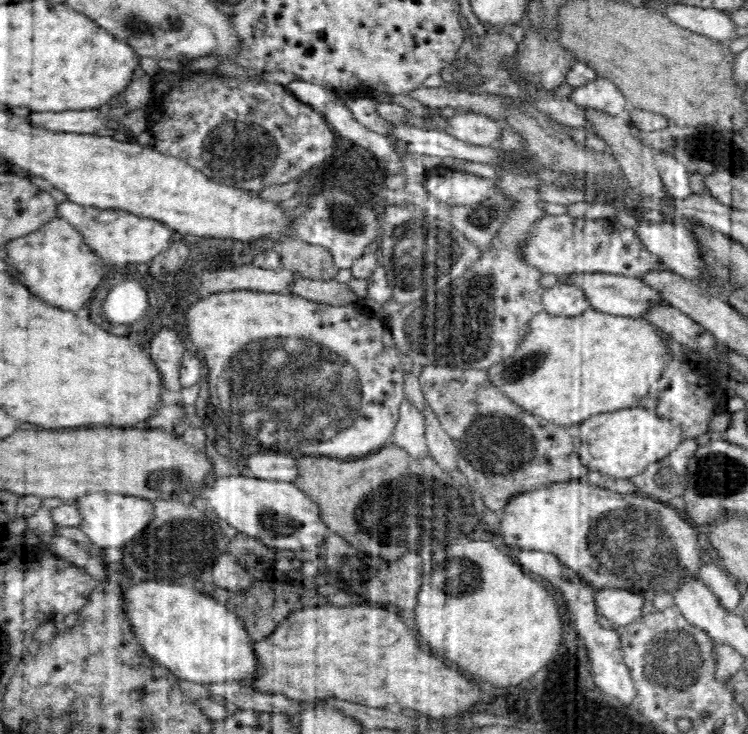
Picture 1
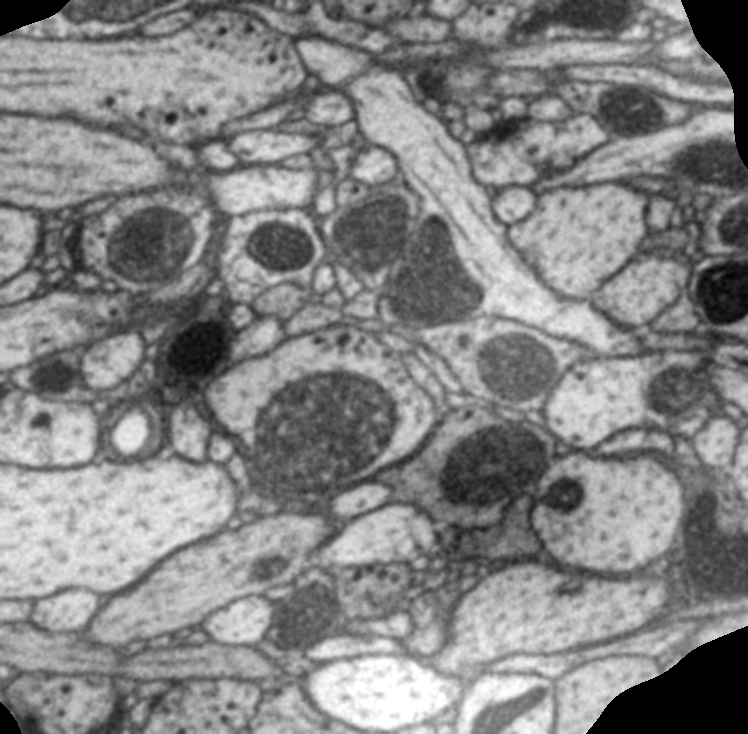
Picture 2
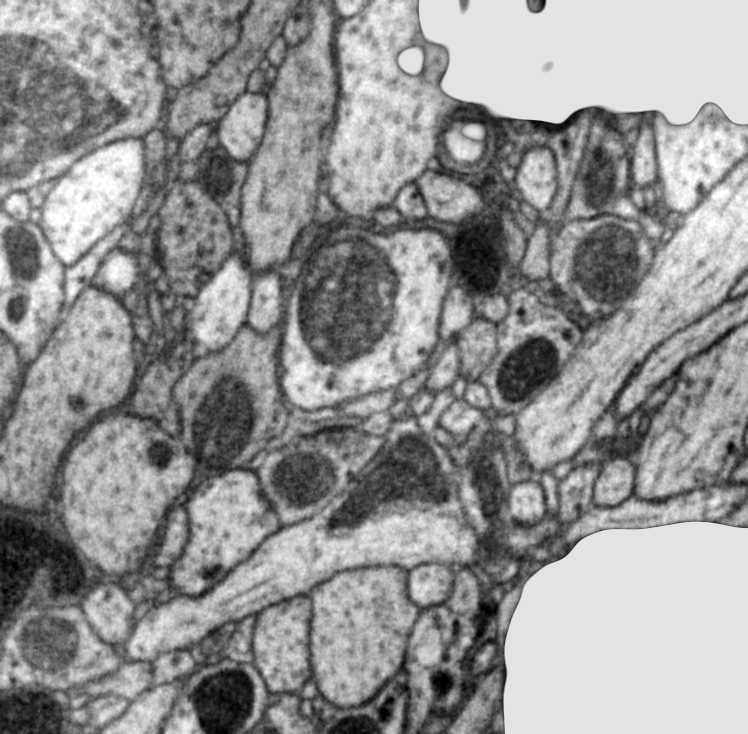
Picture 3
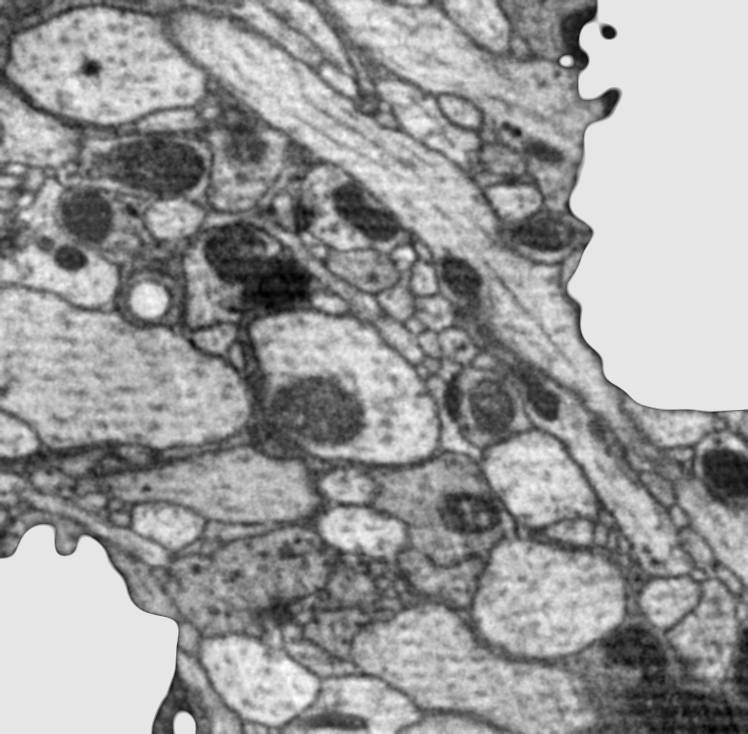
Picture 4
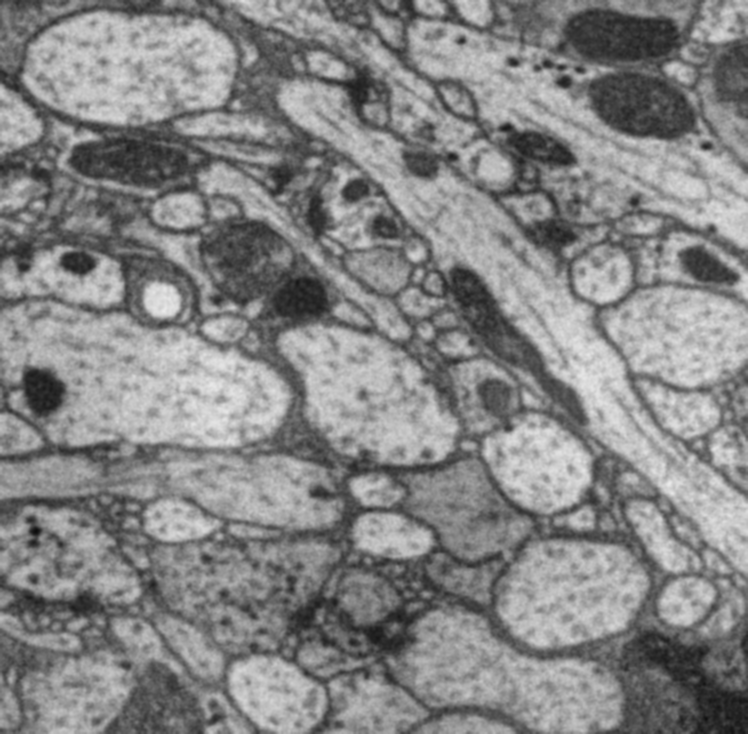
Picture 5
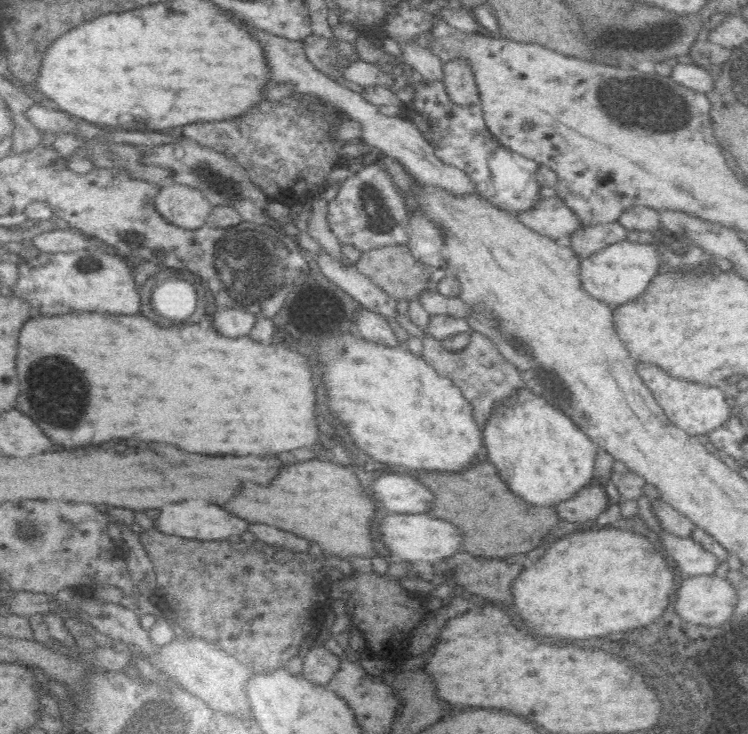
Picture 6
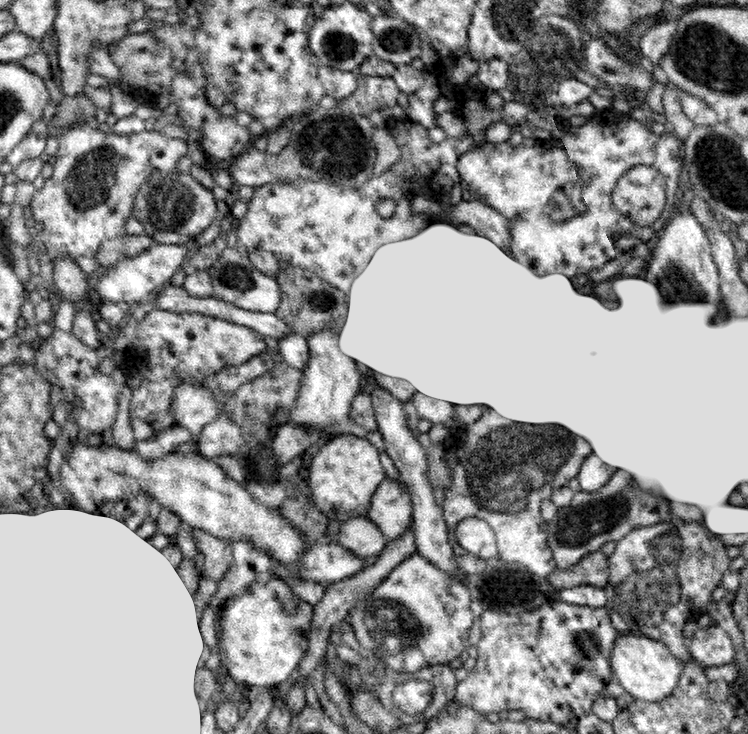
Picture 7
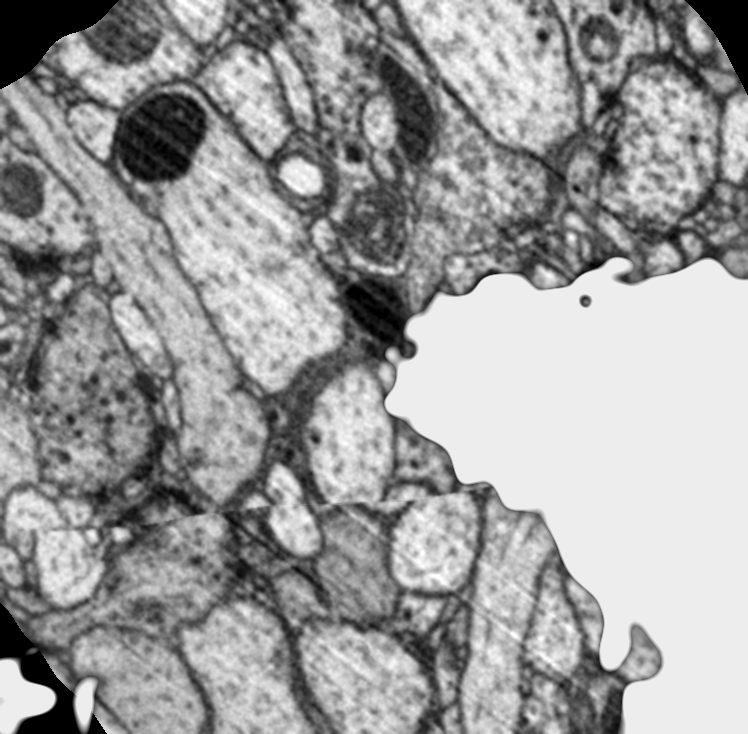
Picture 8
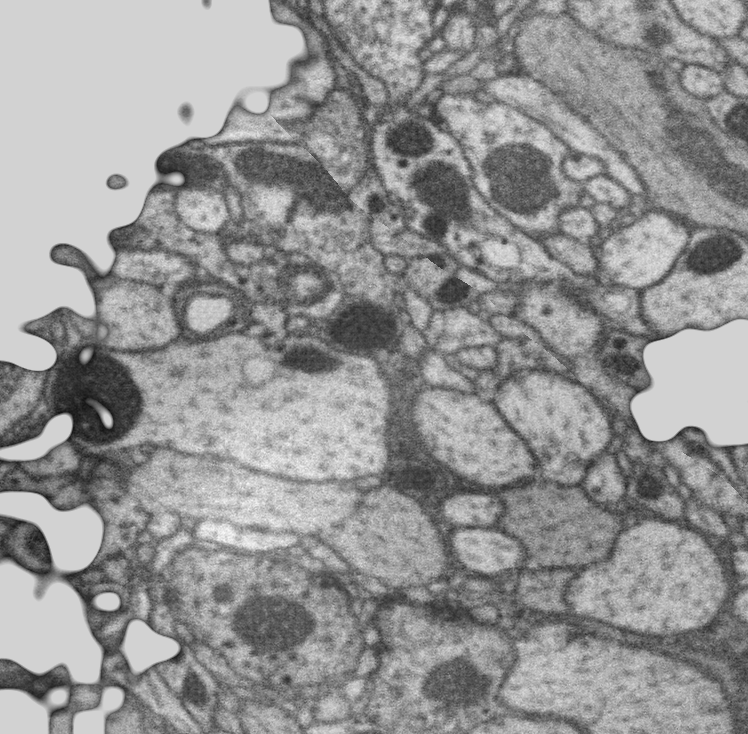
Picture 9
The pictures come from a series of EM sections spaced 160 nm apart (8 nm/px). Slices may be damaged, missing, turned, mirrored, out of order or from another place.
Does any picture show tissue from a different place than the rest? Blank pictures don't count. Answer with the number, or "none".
7

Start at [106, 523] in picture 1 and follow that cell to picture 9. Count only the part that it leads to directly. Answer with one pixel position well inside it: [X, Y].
[241, 539]

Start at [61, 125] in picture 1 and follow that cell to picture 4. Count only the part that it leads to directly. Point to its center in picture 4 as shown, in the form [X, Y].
[178, 120]

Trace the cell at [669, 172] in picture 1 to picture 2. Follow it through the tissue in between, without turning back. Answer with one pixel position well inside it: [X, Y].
[664, 83]

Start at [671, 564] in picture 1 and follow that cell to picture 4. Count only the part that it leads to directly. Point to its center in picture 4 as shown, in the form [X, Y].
[532, 475]

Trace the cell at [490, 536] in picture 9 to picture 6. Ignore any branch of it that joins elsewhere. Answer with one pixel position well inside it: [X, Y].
[415, 538]

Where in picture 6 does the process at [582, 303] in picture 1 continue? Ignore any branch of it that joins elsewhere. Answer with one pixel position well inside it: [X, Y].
[617, 275]

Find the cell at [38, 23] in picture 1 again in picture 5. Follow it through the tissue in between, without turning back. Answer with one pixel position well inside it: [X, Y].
[121, 69]

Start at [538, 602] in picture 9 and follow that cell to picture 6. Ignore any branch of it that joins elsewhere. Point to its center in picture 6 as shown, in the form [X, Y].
[492, 578]

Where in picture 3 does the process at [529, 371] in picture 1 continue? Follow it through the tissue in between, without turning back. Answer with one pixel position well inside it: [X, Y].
[362, 619]

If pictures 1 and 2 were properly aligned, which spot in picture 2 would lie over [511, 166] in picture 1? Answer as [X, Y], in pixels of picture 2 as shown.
[393, 125]

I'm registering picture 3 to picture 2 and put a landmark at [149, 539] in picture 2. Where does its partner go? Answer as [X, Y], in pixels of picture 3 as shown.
[370, 84]

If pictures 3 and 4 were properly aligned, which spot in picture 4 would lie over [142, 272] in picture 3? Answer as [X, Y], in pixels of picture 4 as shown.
[306, 608]

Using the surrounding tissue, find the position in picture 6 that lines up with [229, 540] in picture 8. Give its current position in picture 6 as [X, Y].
[421, 600]

